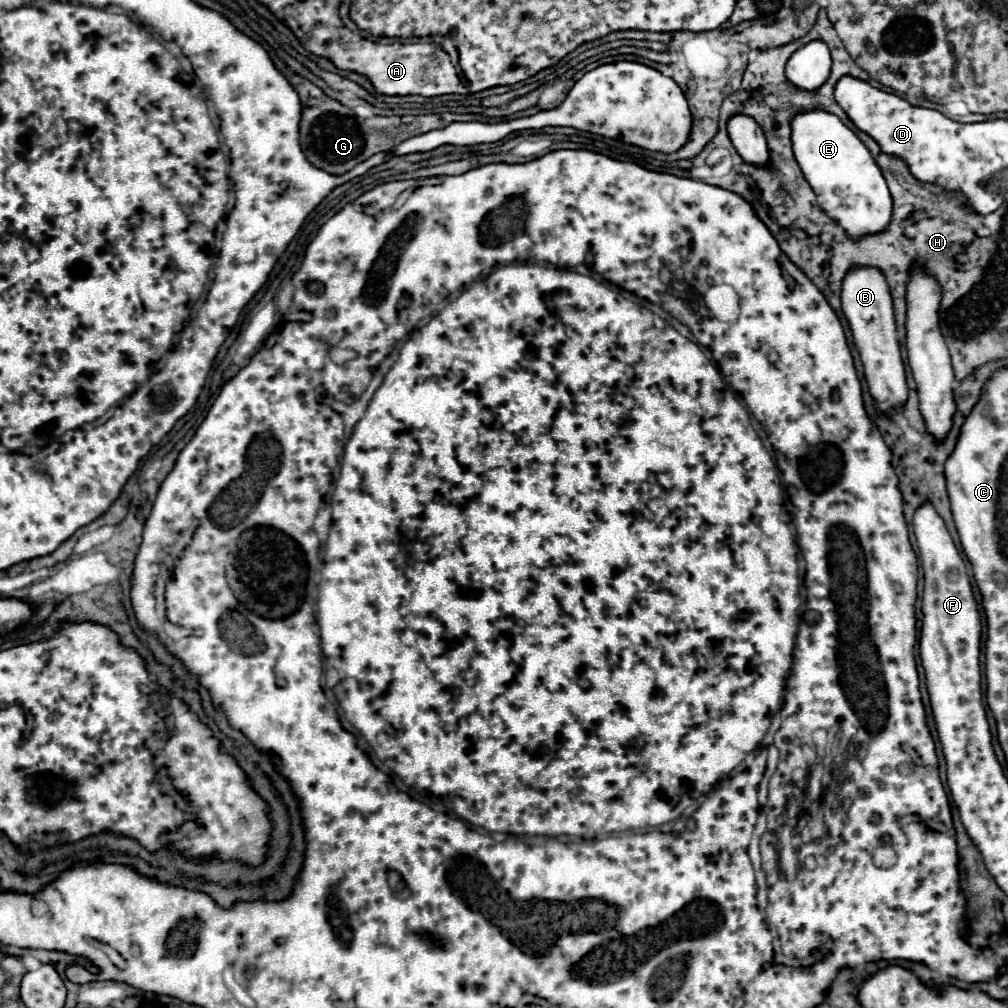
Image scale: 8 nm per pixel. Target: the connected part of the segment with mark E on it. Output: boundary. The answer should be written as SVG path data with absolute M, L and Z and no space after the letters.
M813 109L799 113L791 121L793 153L811 185L821 209L839 225L851 239L861 239L871 233L881 233L889 227L893 201L883 179L883 173L861 139L841 123L833 113Z

